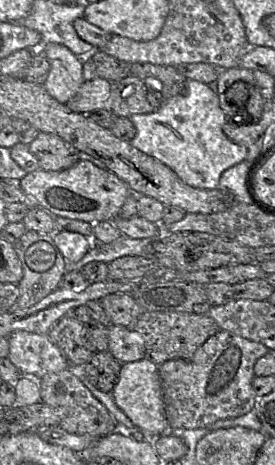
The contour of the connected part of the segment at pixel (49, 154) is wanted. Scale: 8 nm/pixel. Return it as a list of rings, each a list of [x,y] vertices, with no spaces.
[[[39,132],[28,148],[46,171],[61,171],[79,160],[79,151],[54,134]]]

